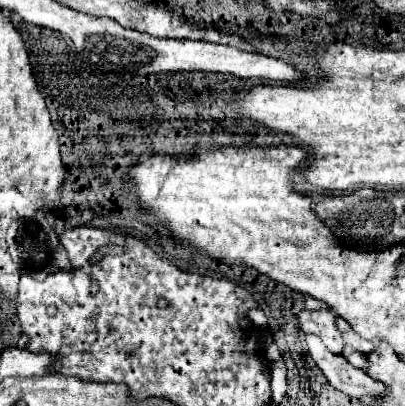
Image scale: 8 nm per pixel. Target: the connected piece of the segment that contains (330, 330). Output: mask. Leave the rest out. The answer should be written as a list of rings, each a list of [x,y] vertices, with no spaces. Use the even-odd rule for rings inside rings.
[[[303,310],[299,314],[299,322],[303,332],[317,334],[333,354],[343,354],[345,342],[337,328],[337,314],[333,310],[319,310],[319,312]]]

